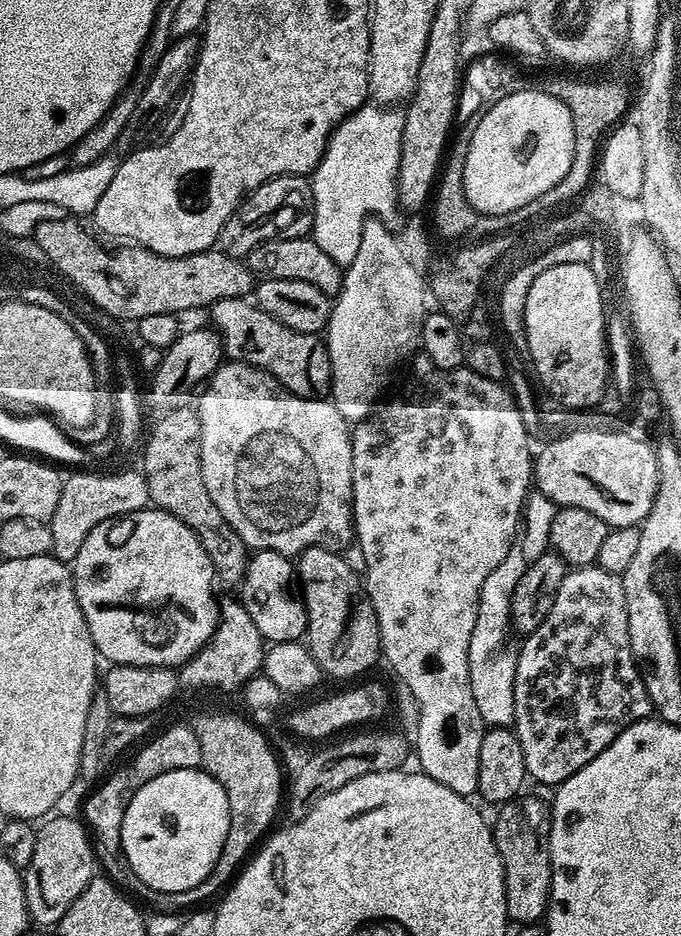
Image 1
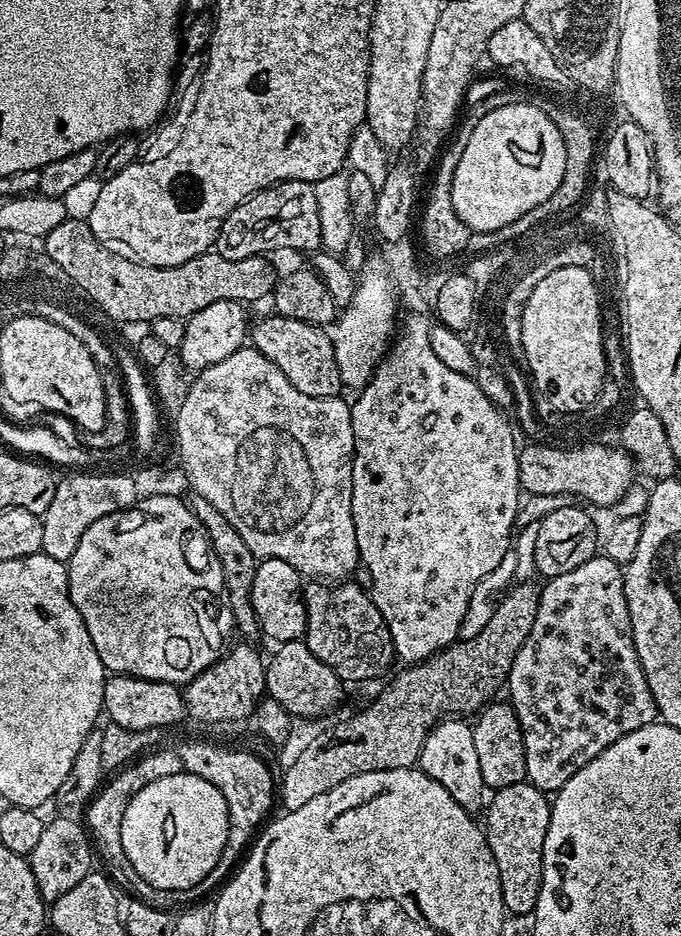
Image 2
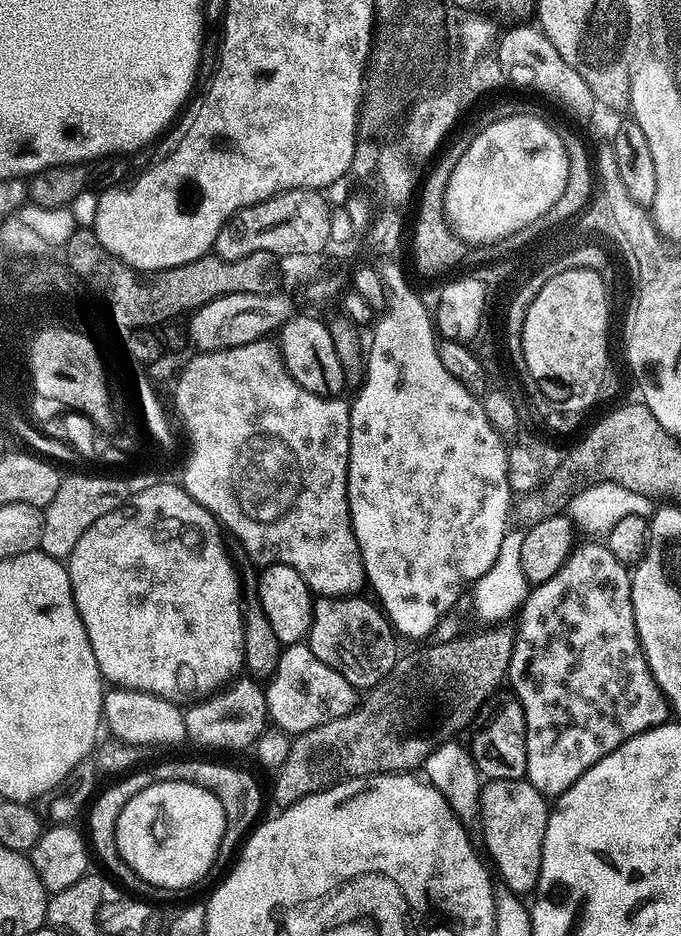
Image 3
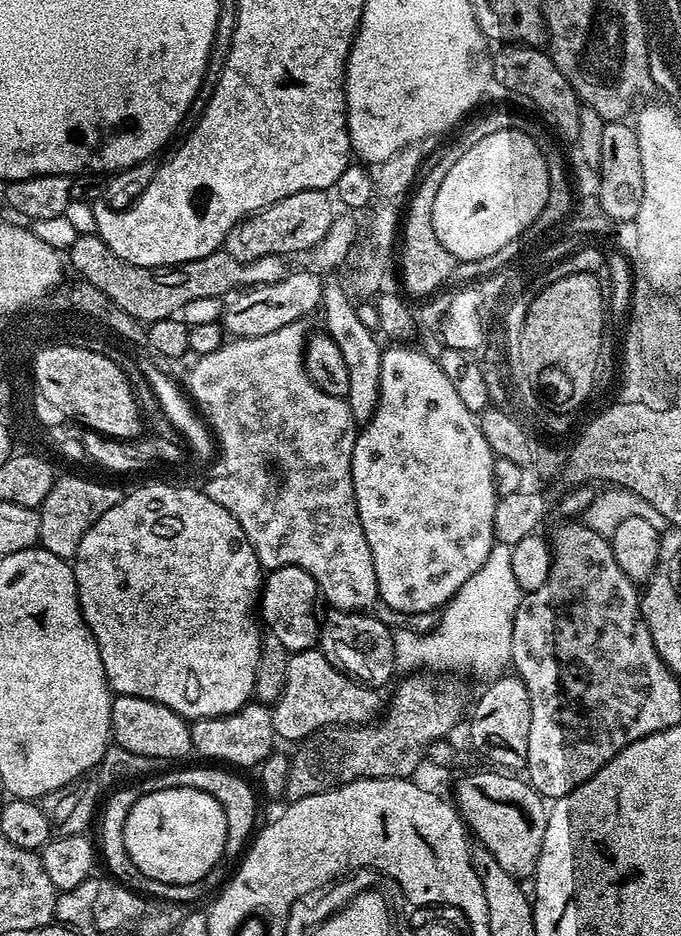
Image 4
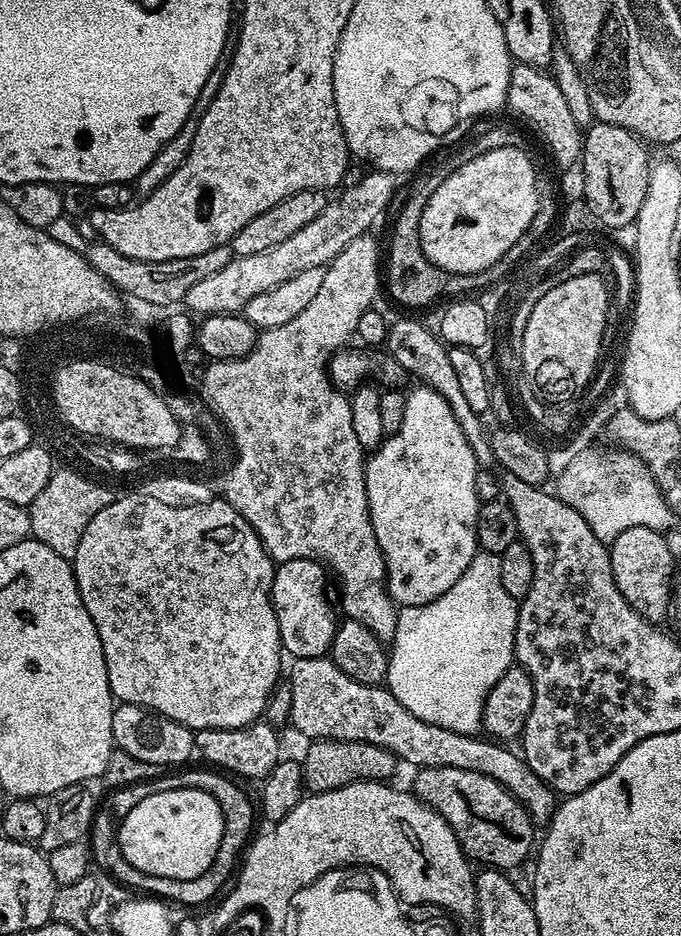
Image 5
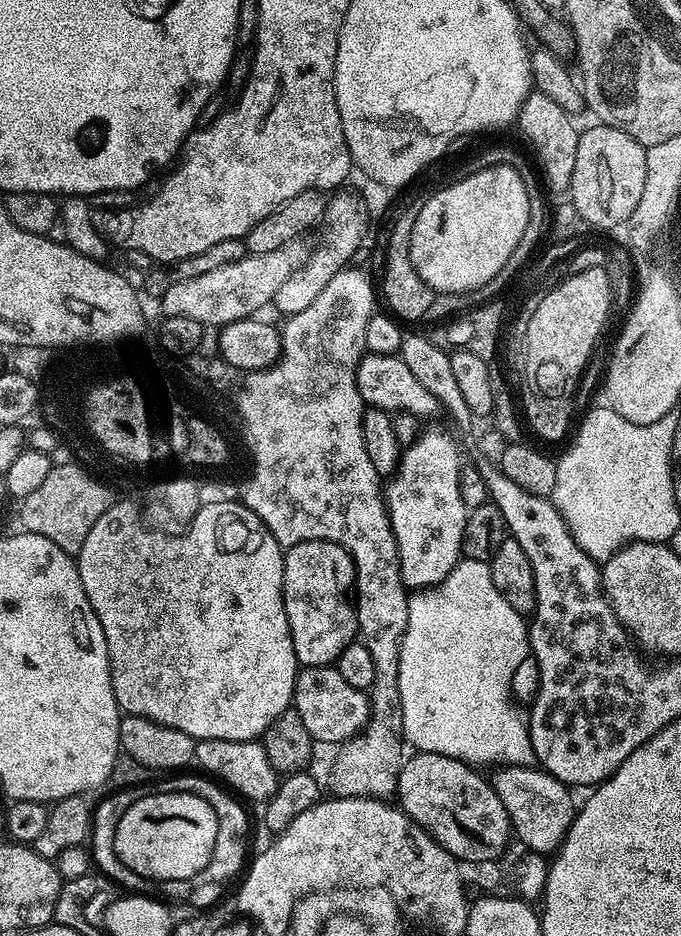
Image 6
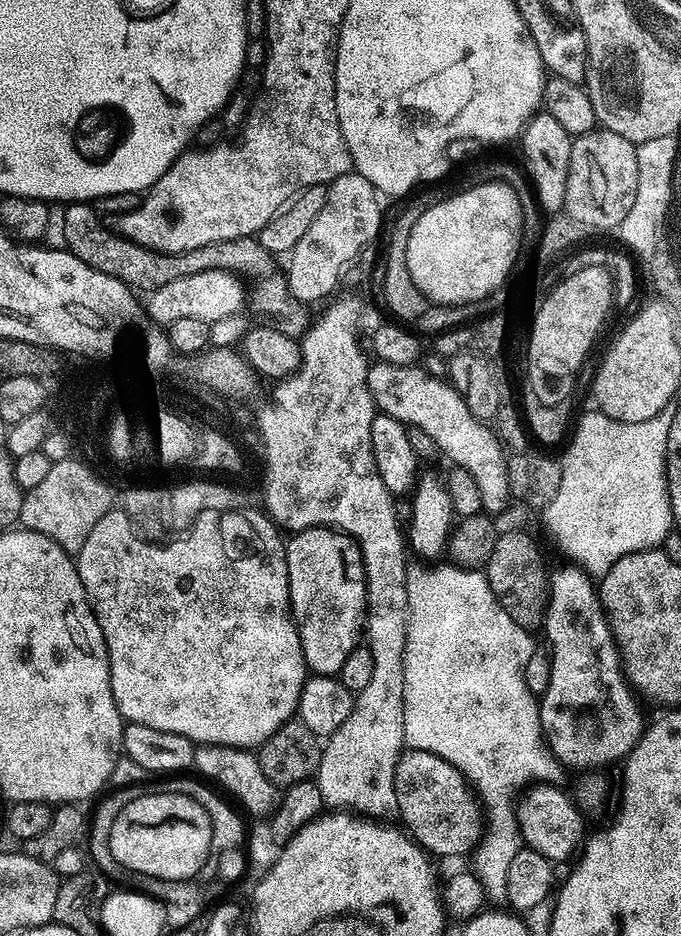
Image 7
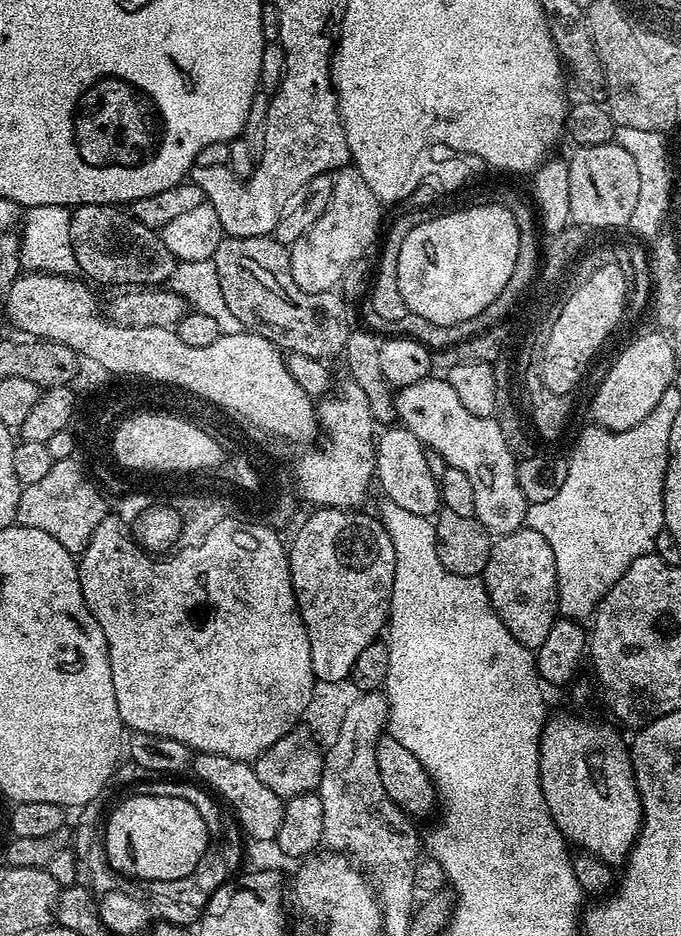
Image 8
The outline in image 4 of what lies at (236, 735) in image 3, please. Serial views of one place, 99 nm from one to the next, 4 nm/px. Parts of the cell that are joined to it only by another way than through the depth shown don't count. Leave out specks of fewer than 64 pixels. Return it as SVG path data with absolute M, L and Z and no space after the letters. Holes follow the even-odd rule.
M249 702L229 716L215 716L209 720L191 721L193 753L197 757L205 756L208 759L205 761L219 762L221 765L231 766L236 770L255 769L278 744L272 711L273 709L267 704Z

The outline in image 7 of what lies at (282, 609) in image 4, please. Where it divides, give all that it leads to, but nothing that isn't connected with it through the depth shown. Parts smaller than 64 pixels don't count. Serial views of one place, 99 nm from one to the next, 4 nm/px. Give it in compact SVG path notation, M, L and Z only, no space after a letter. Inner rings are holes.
M319 526L307 528L295 533L291 539L292 541L289 539L286 544L288 549L288 553L286 554L286 562L288 563L288 606L292 609L292 621L296 624L298 638L302 642L304 660L308 664L309 673L318 676L339 677L342 666L346 663L346 658L350 654L350 650L354 650L361 643L364 618L368 614L368 583L364 577L364 555L360 552L360 546L356 543L353 536L348 536L345 532L334 528L322 528Z

